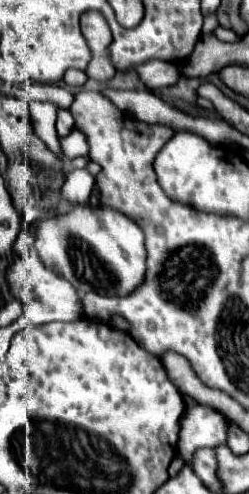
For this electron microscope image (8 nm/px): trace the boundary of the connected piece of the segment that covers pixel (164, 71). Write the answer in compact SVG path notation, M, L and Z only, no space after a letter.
M149 60L147 64L139 66L137 68L141 80L151 88L151 90L159 90L159 88L165 88L165 86L173 86L181 72L175 64L171 62L165 62L165 60Z

